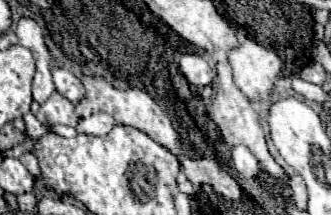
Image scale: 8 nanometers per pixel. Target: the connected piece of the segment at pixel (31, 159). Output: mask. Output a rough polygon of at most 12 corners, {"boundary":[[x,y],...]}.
{"boundary":[[30,151],[20,155],[22,165],[34,179],[42,177],[38,159]]}

